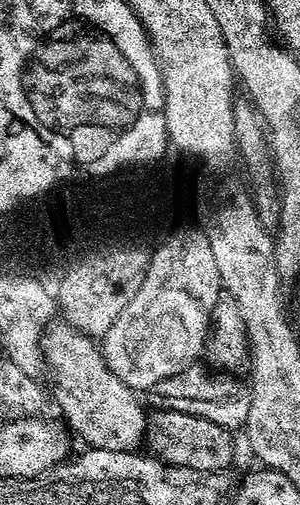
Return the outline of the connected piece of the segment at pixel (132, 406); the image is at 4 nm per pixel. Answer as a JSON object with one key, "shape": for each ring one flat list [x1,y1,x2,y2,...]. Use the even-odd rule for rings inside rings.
{"shape":[[54,323,49,326,43,332,40,338,40,344,42,347,42,355,44,358,44,365,47,370,51,369,50,377,54,380,54,393,52,389,52,397,58,400,58,405,62,408,61,416,65,419,65,422,69,425,69,428,73,430,75,433,78,432,80,436,83,437,87,442,85,443,87,446,93,447,95,449,103,449,104,451,124,451,125,453,137,450,139,448,138,444,145,442,148,437,148,413,147,410,142,410,142,405,138,402,139,394,128,387,128,383,124,383,120,379,116,377,116,375,112,375,112,371,108,367,108,363,102,358,102,350,99,348,97,344,91,338,87,337,86,334,81,333,79,329,74,329,71,325,67,325,65,323]]}

